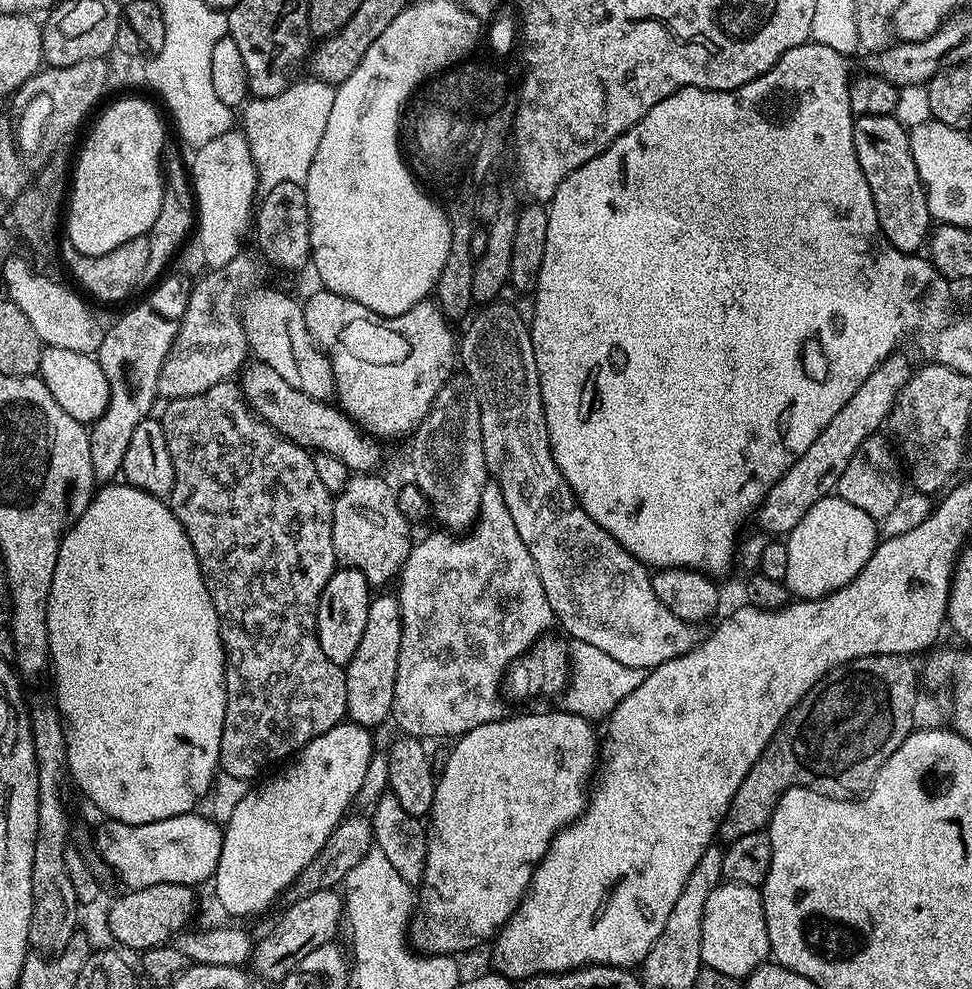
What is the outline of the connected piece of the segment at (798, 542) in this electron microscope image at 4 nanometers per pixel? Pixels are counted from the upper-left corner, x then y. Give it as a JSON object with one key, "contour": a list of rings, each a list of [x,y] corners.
{"contour":[[[833,494],[822,498],[822,502],[814,502],[814,506],[806,510],[802,522],[787,533],[786,543],[787,565],[783,583],[793,597],[817,600],[845,588],[858,570],[870,562],[870,554],[874,554],[878,543],[878,524],[866,510],[858,510],[858,506]]]}

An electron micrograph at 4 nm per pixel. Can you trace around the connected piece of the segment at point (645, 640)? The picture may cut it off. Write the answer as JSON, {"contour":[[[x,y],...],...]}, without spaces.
{"contour":[[[500,303],[481,307],[480,313],[469,322],[464,336],[462,332],[458,340],[458,360],[468,371],[467,379],[481,403],[482,450],[489,477],[502,490],[510,518],[514,518],[514,530],[518,530],[518,538],[526,542],[530,558],[534,558],[553,617],[569,632],[572,640],[598,646],[598,650],[610,654],[610,658],[622,662],[622,666],[651,670],[662,662],[686,654],[698,643],[697,625],[686,623],[678,618],[678,614],[670,614],[670,610],[658,602],[649,569],[631,556],[609,532],[602,530],[586,510],[582,510],[566,478],[560,473],[548,437],[532,333],[526,320],[510,305]]]}

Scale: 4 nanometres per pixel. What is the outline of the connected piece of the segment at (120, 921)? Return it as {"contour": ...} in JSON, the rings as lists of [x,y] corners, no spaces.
{"contour":[[[155,884],[121,891],[121,896],[108,908],[108,932],[121,944],[121,949],[143,950],[169,943],[176,933],[185,931],[189,925],[192,903],[196,900],[192,892],[195,891],[186,884]]]}

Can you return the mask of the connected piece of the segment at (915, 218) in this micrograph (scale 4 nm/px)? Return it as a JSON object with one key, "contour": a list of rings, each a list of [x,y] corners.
{"contour":[[[895,115],[855,117],[852,121],[854,150],[858,154],[858,166],[862,166],[862,174],[866,174],[866,182],[870,186],[874,210],[878,210],[881,234],[887,238],[890,246],[916,254],[927,245],[934,221],[928,209],[928,196],[924,193],[924,184],[918,178],[918,166],[914,166],[914,154],[910,154],[909,129],[903,128],[896,119]]]}

